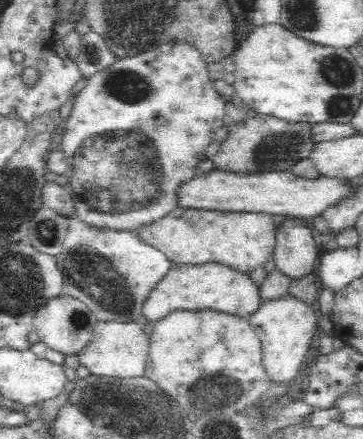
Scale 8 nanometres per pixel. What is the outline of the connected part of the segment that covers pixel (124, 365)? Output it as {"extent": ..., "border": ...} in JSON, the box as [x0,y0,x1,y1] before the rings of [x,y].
{"extent":[78,321,149,379],"border":[[[102,321],[93,330],[87,345],[78,353],[80,364],[85,366],[90,374],[109,379],[138,378],[145,376],[146,361],[149,352],[149,335],[144,333],[142,326],[136,323],[120,323],[115,321]]]}

